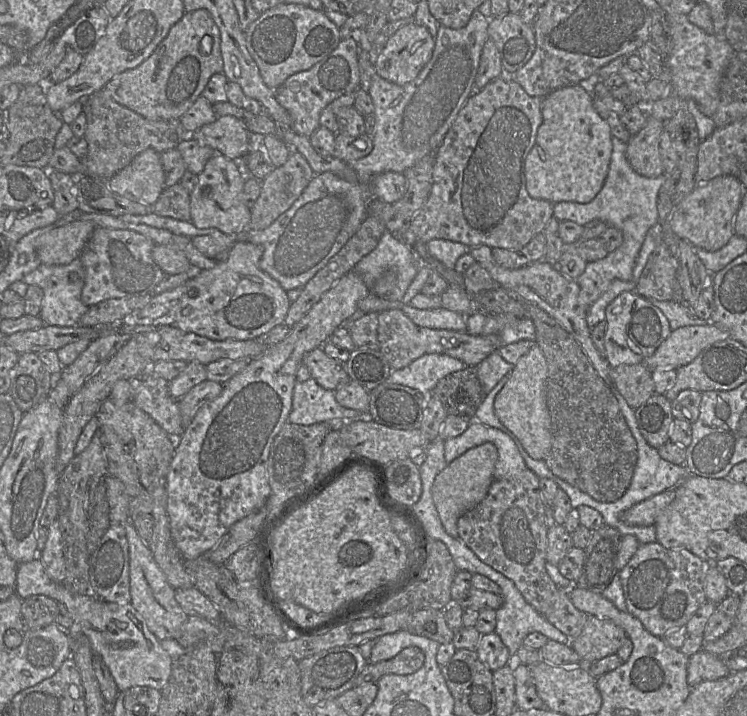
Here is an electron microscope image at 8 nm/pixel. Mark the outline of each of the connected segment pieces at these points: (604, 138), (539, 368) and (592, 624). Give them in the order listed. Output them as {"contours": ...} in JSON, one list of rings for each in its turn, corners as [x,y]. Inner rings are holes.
{"contours":[[[[580,85],[553,91],[542,101],[543,121],[535,145],[524,163],[528,194],[535,199],[558,202],[591,202],[601,191],[611,162],[612,133],[596,112],[592,94]]],[[[534,345],[513,366],[508,382],[494,401],[495,413],[500,422],[519,439],[535,460],[544,460],[552,446],[551,415],[546,401],[547,376],[546,358],[542,349]]],[[[589,616],[581,633],[570,639],[570,646],[578,654],[581,664],[591,664],[616,654],[627,635],[609,619]]]]}

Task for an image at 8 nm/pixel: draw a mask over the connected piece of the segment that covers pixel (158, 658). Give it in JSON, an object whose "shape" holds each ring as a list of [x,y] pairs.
{"shape":[[[38,556],[32,561],[18,564],[15,589],[22,599],[33,595],[46,595],[57,603],[64,604],[73,621],[70,629],[65,630],[71,641],[82,633],[88,637],[95,656],[100,656],[108,666],[120,692],[125,692],[135,686],[146,686],[162,691],[167,685],[172,671],[173,659],[162,648],[160,640],[149,630],[144,619],[131,603],[104,602],[93,595],[80,595],[69,591],[62,583],[56,583],[48,577]]]}

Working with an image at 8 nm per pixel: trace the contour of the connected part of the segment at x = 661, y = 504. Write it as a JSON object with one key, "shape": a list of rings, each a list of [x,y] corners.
{"shape":[[[669,489],[645,501],[635,504],[620,515],[620,520],[629,526],[653,525],[658,515],[674,500],[675,489]]]}

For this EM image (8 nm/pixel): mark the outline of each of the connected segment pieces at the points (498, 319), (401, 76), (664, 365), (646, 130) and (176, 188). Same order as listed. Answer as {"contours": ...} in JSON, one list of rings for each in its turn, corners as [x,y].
{"contours":[[[[486,315],[481,335],[496,336],[501,345],[521,340],[536,341],[533,321],[528,318],[517,318],[514,315]]],[[[406,24],[386,42],[373,63],[375,72],[398,85],[411,82],[431,59],[434,47],[435,38],[425,26]]],[[[711,322],[707,325],[680,327],[672,330],[643,364],[650,370],[678,369],[691,363],[708,346],[729,338],[727,330]]],[[[649,117],[645,127],[627,143],[627,160],[638,174],[647,178],[664,175],[659,150],[660,136],[664,129],[664,121]]],[[[180,182],[165,187],[159,199],[152,205],[152,213],[180,221],[190,221],[189,192]]]]}

